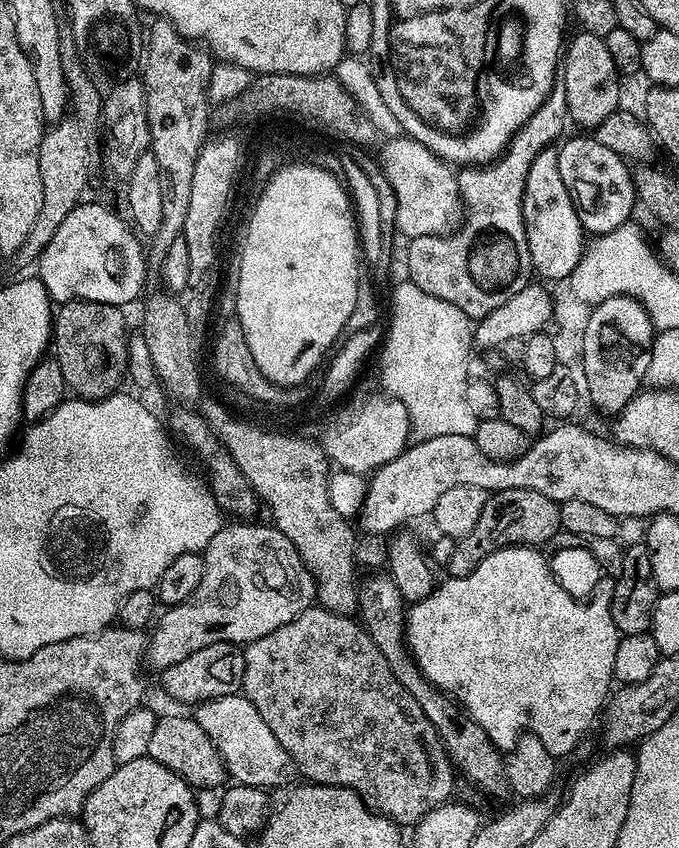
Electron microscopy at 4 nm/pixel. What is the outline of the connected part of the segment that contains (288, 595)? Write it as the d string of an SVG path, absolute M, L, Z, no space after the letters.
M225 523L210 538L202 553L204 569L198 590L186 602L165 607L159 613L152 636L150 632L146 640L147 667L169 668L182 658L190 658L202 646L214 646L214 642L246 646L313 607L316 583L294 542L271 523L240 523L244 524Z

